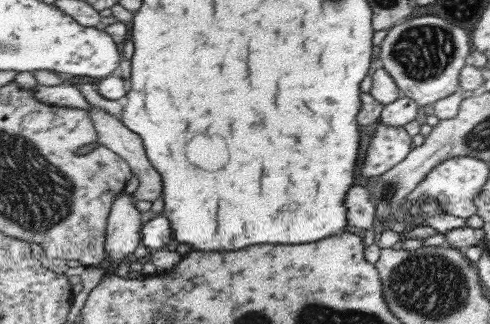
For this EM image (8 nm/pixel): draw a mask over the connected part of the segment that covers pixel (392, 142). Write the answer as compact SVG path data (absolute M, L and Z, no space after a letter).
M378 119L366 147L360 175L376 177L398 165L411 151L410 140L404 128L387 126Z

